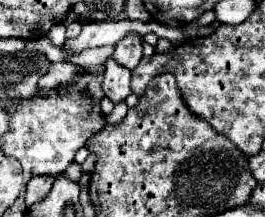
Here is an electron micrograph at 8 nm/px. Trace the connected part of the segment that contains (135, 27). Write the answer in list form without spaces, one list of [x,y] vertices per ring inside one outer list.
[[[105,19],[105,21],[91,21],[85,23],[81,29],[81,35],[75,39],[67,39],[63,47],[53,47],[47,37],[27,41],[27,49],[43,51],[49,61],[67,61],[69,55],[77,55],[85,49],[103,47],[103,45],[115,45],[123,35],[137,31],[141,35],[141,21],[131,19]]]

